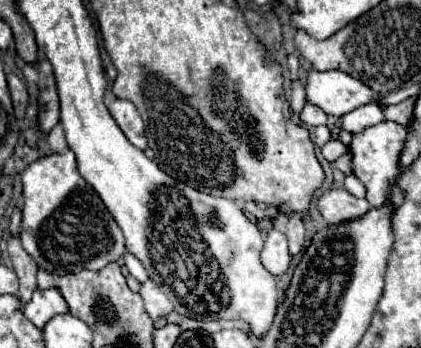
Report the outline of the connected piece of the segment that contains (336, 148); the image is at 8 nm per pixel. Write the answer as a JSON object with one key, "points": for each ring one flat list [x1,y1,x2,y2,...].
{"points":[[330,140,328,144,322,146,322,156,328,160,328,162,334,162,338,156,346,154,346,146,340,142,340,140]]}

